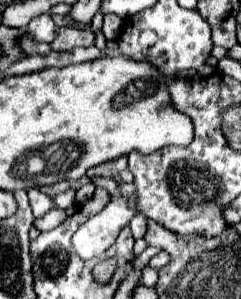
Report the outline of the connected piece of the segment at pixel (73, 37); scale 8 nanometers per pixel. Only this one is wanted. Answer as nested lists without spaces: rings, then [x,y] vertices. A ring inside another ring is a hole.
[[[58,27],[56,37],[50,43],[52,51],[68,51],[68,49],[74,49],[78,45],[82,45],[82,47],[94,45],[94,33],[82,31],[76,27]]]

